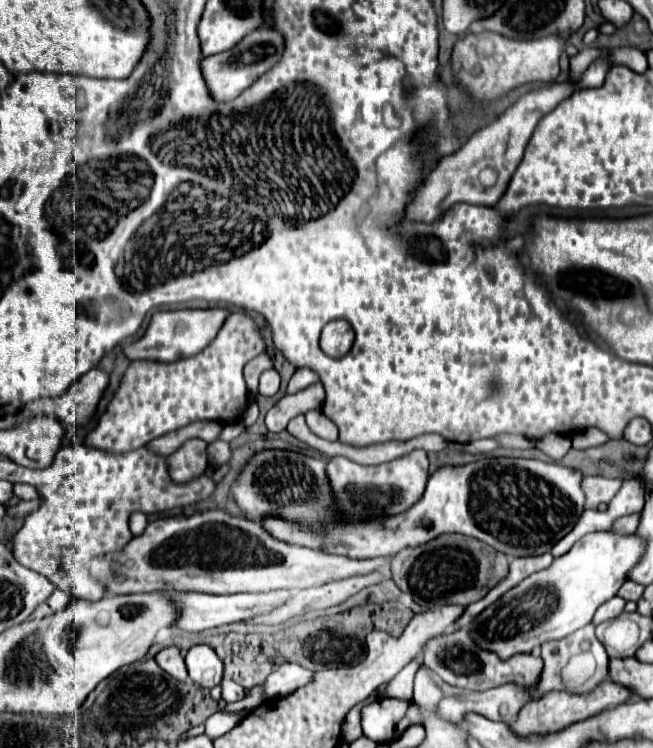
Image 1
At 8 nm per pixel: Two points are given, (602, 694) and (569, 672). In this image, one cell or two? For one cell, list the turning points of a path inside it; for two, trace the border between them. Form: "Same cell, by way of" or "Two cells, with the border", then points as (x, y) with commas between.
Two cells, with the border (541, 697), (546, 692), (551, 692), (552, 690), (569, 690), (574, 691), (576, 694), (586, 693), (609, 676)

